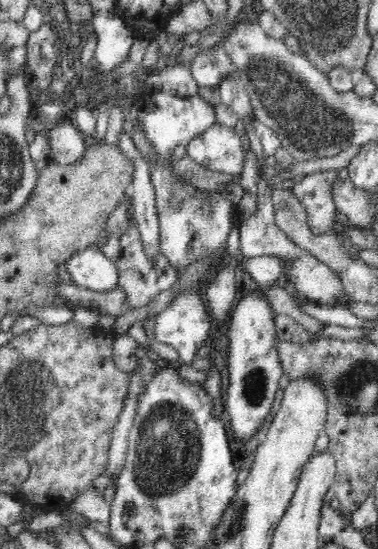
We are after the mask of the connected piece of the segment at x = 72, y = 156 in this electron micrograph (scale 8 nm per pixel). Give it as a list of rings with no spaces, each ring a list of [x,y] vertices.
[[[61,120],[53,128],[51,125],[48,125],[47,128],[51,161],[62,165],[80,163],[90,141],[84,139],[69,121]]]

